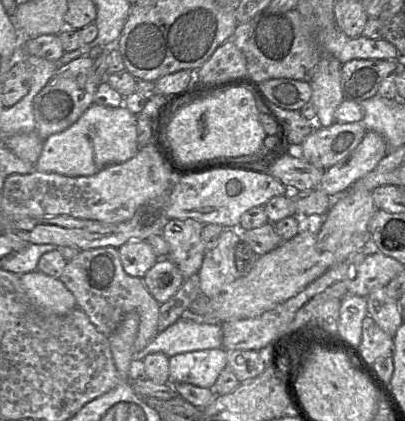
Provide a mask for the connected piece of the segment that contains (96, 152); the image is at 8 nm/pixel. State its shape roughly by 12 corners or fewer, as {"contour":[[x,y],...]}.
{"contour":[[94,102],[36,169],[92,176],[138,151],[137,115]]}

